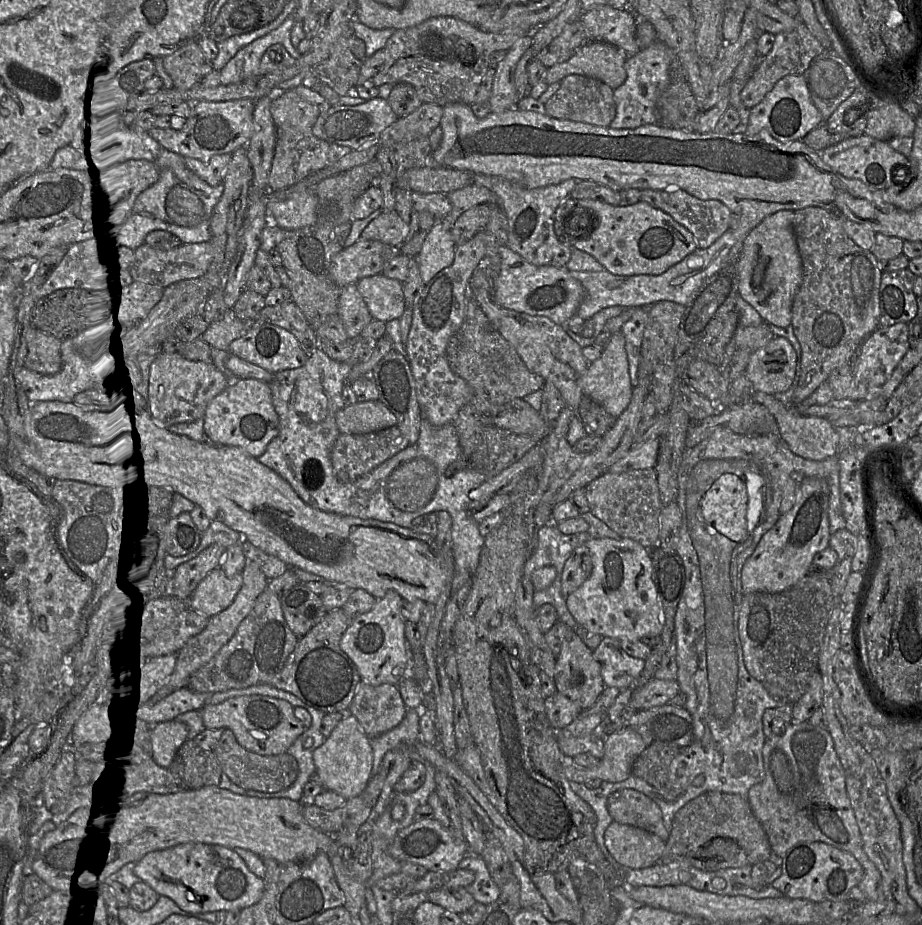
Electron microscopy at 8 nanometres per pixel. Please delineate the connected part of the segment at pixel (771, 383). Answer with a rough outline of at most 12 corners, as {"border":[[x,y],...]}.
{"border":[[774,337],[751,353],[745,375],[755,392],[792,385],[797,355]]}

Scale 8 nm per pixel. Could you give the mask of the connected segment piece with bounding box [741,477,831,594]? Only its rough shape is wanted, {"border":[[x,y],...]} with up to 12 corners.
{"border":[[803,479],[741,571],[743,594],[780,593],[829,545],[830,490]]}

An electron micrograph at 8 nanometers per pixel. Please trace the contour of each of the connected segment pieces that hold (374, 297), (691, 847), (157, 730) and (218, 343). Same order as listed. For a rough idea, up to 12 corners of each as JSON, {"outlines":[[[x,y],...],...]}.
{"outlines":[[[380,273],[356,286],[373,318],[400,319],[403,282]],[[705,792],[674,815],[658,863],[703,871],[772,853],[747,797]],[[176,719],[150,726],[151,757],[168,768],[187,738]],[[232,308],[209,324],[201,339],[220,350],[243,334]]]}

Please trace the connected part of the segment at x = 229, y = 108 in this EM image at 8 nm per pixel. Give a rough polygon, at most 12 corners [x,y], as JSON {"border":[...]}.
{"border":[[198,101],[162,148],[202,162],[246,147],[255,101]]}

